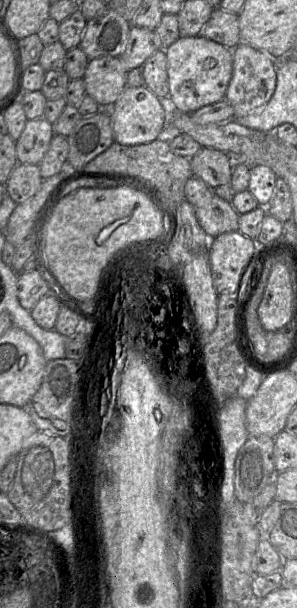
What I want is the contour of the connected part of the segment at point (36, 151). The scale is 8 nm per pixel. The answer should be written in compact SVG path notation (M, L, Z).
M44 117L28 120L16 141L18 163L39 165L54 135L53 125Z

